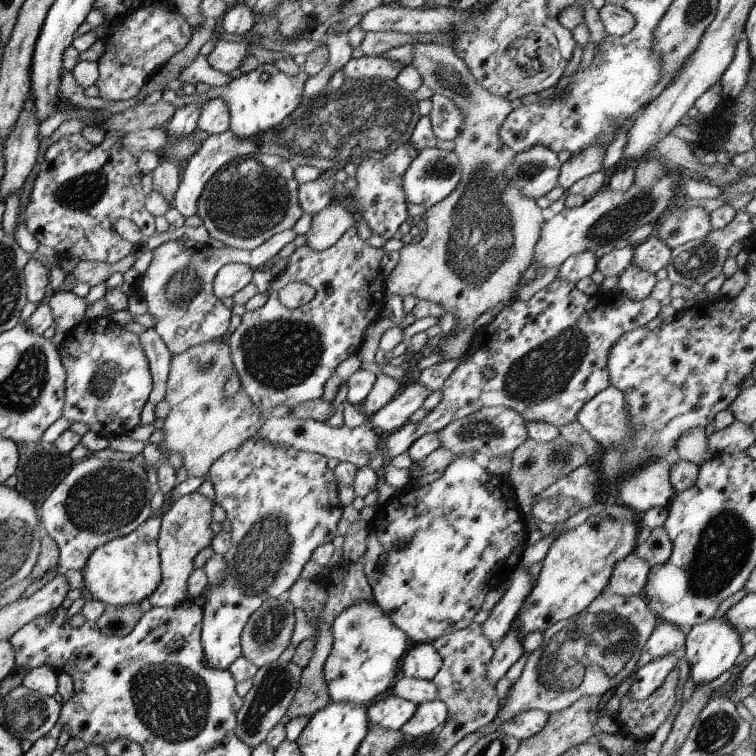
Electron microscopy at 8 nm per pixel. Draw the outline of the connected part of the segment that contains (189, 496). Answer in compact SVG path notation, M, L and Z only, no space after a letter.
M193 491L177 498L163 513L156 542L159 550L161 582L153 590L153 594L148 596L149 604L152 607L173 608L190 599L187 594L187 578L193 570L193 558L201 548L209 546L209 542L214 536L209 528L213 505L212 500Z

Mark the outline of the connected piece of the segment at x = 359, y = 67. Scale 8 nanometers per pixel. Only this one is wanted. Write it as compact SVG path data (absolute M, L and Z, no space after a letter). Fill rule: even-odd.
M380 55L359 56L359 58L350 58L342 68L345 78L351 80L363 80L363 78L378 78L379 80L394 80L394 78L403 70L403 64L398 61L383 58Z

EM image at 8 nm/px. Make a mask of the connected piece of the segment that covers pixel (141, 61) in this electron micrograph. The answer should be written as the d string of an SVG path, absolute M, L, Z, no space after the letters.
M144 6L128 10L125 16L112 29L111 36L104 42L104 51L96 60L98 77L94 82L97 95L101 100L117 102L117 100L131 100L139 89L160 69L173 54L179 52L190 39L194 28L185 22L185 16L177 12L172 6Z

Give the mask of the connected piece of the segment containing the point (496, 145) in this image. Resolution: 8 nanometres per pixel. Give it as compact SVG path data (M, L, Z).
M413 42L409 44L412 47L411 66L417 70L421 76L423 85L428 86L433 93L445 95L451 103L457 106L457 110L463 114L463 126L453 139L455 146L453 152L459 160L461 172L459 172L459 182L455 190L444 198L441 202L426 208L423 215L426 230L425 235L415 244L408 243L399 250L397 264L390 271L387 279L384 279L385 295L397 294L405 296L411 294L418 300L426 300L437 304L443 312L453 314L455 318L454 328L448 332L445 338L439 340L437 344L437 353L443 355L443 360L459 360L468 354L471 338L475 336L476 330L473 329L473 323L477 318L487 310L497 305L504 307L513 304L513 301L527 301L534 293L544 288L557 275L557 268L541 268L536 271L535 277L522 284L519 289L520 278L523 272L531 264L533 258L533 249L538 234L544 221L541 215L541 209L531 198L521 194L515 186L512 185L512 179L507 174L507 168L511 164L514 152L499 140L499 126L505 120L505 117L511 112L509 101L504 98L497 98L489 94L485 88L481 88L473 80L463 60L455 53L452 47L445 44L433 44L433 42Z

